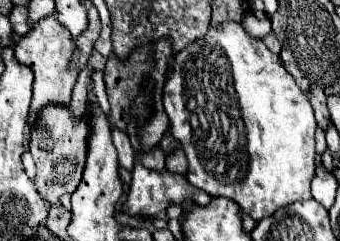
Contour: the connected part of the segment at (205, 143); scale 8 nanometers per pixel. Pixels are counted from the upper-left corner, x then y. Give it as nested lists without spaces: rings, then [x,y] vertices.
[[[226,22],[222,24],[222,28],[214,30],[210,28],[210,32],[192,42],[188,48],[184,48],[182,52],[176,54],[176,62],[174,62],[174,70],[172,74],[168,76],[166,80],[166,86],[164,86],[164,108],[166,108],[166,114],[170,118],[170,130],[172,130],[172,136],[182,144],[184,152],[186,152],[186,158],[188,158],[188,182],[196,188],[202,188],[204,192],[212,194],[212,196],[224,196],[224,198],[230,198],[234,200],[242,212],[246,212],[248,216],[252,216],[256,222],[274,214],[278,208],[286,206],[286,204],[292,204],[292,202],[298,202],[298,200],[308,200],[312,196],[310,192],[310,182],[314,178],[314,132],[316,132],[316,118],[314,118],[314,110],[310,106],[310,102],[306,100],[306,94],[302,94],[302,90],[296,86],[294,78],[282,68],[278,56],[274,56],[262,40],[256,40],[256,38],[250,38],[244,30],[242,30],[242,24],[238,22]]]

